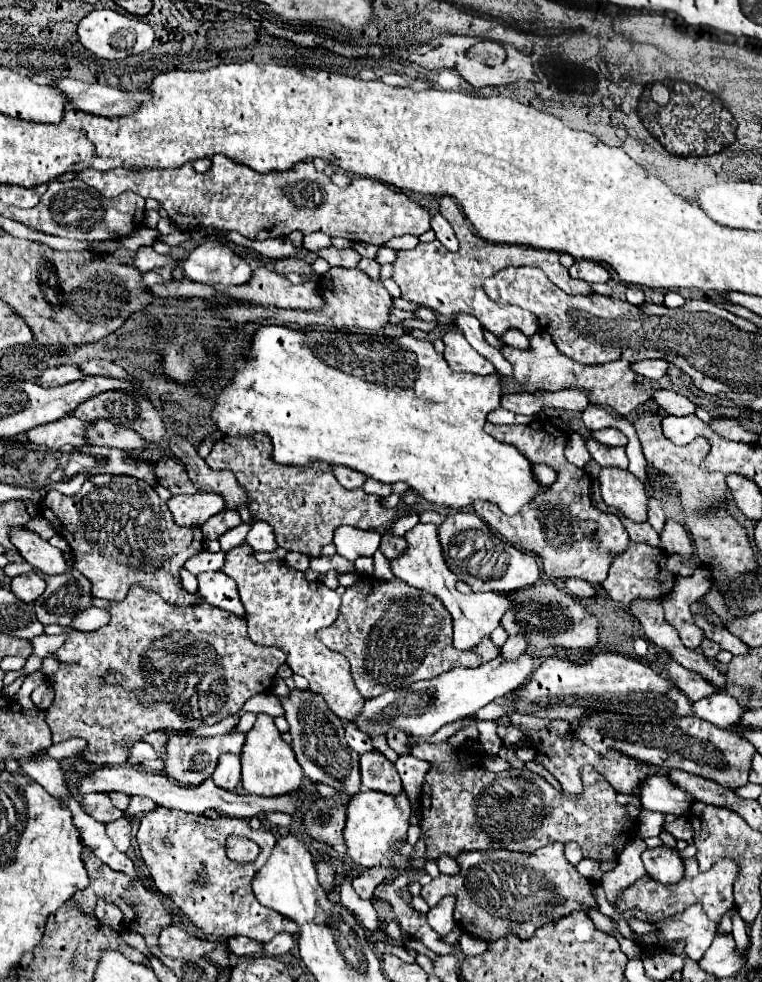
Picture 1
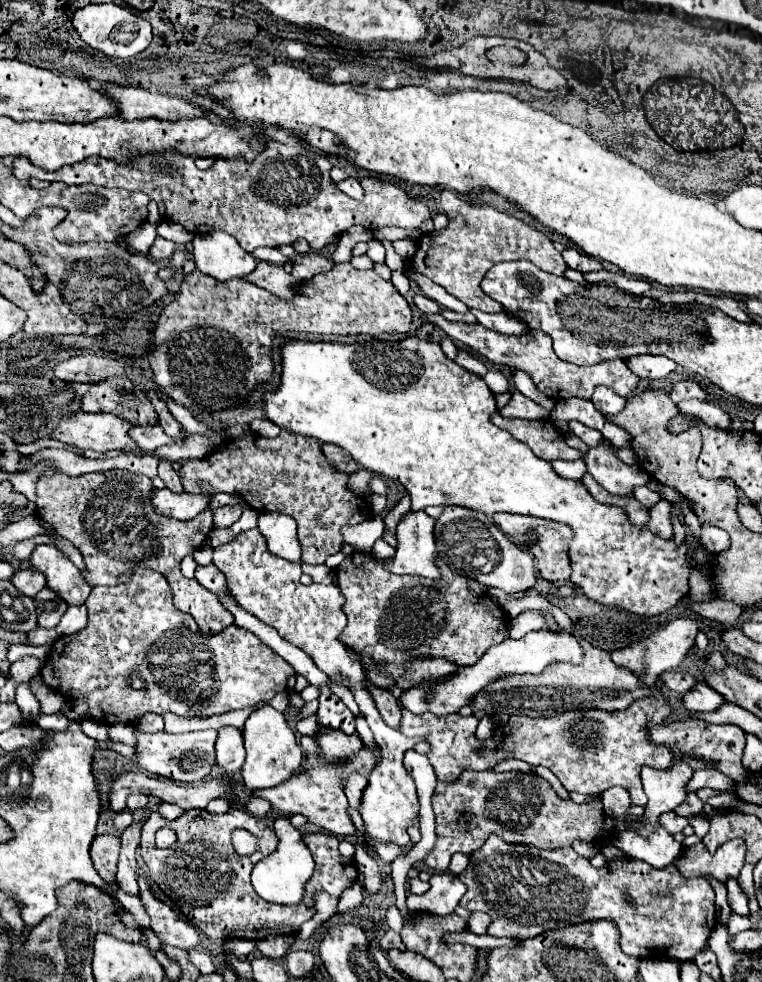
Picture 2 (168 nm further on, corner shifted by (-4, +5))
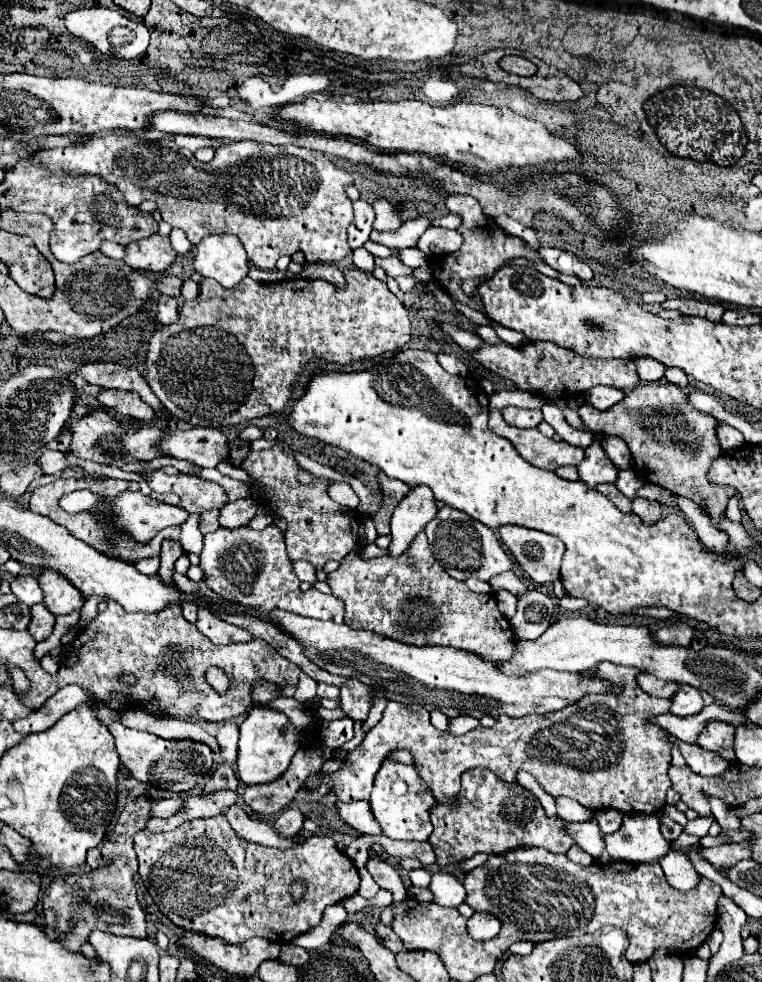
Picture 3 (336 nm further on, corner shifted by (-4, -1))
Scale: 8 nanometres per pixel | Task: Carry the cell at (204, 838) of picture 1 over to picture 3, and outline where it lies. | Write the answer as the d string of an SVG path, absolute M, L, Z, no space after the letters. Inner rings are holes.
M226 816L198 818L180 824L172 832L154 834L150 830L140 830L134 836L134 850L140 860L140 876L146 890L150 892L158 910L170 918L178 928L192 930L208 936L220 936L226 942L240 944L248 938L260 936L270 942L288 944L296 936L318 926L322 912L328 904L336 904L354 892L358 892L360 878L354 862L336 848L334 838L312 834L304 844L294 844L288 850L268 848L262 844L248 842L232 830ZM292 880L308 880L308 892L302 902L294 902L290 896Z

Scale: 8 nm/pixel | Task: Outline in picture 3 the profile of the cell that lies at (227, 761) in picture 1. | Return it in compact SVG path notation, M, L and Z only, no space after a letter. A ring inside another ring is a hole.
M226 722L218 734L216 734L216 740L220 742L220 754L222 754L222 760L228 762L230 766L234 766L236 762L236 752L238 752L238 726L236 722Z

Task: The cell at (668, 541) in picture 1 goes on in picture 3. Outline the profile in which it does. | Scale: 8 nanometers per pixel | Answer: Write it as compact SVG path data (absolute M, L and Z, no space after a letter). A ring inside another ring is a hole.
M634 498L632 500L632 512L638 514L648 524L654 524L662 518L660 504L654 502L654 500L646 500L646 498Z

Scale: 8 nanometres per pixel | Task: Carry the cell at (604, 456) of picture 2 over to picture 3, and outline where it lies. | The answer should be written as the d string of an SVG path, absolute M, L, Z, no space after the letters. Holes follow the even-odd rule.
M596 438L594 444L586 448L584 462L580 462L580 466L578 466L578 476L582 482L586 482L588 488L594 488L602 482L614 482L616 480L618 468L604 454L604 450L600 446L600 438Z

